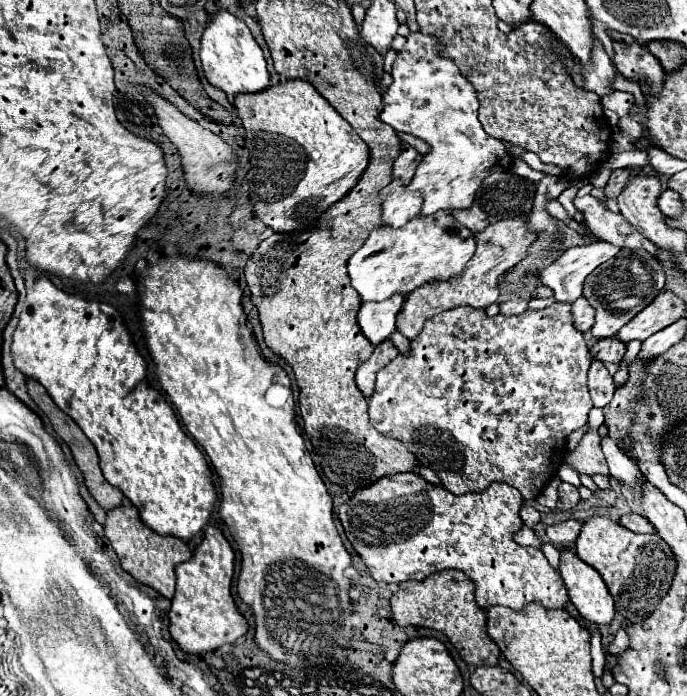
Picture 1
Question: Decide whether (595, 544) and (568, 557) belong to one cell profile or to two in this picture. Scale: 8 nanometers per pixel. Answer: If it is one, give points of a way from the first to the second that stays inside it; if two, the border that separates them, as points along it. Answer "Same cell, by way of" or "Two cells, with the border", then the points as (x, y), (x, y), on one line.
Two cells, with the border (577, 554), (579, 559), (591, 565), (603, 578), (611, 597), (613, 597), (616, 613)

